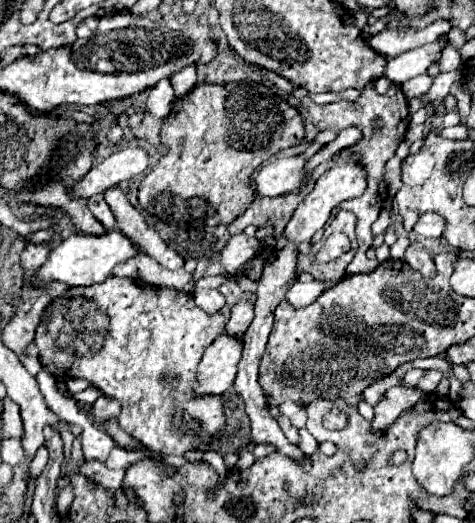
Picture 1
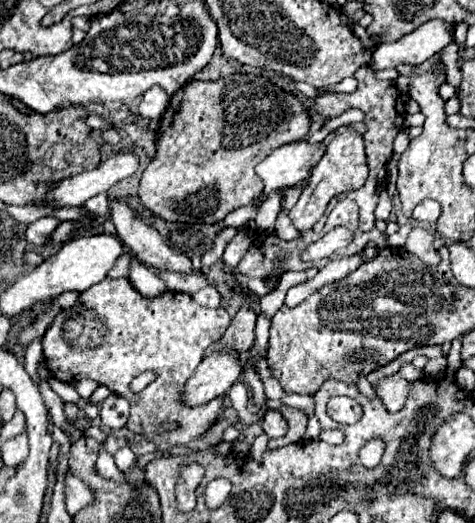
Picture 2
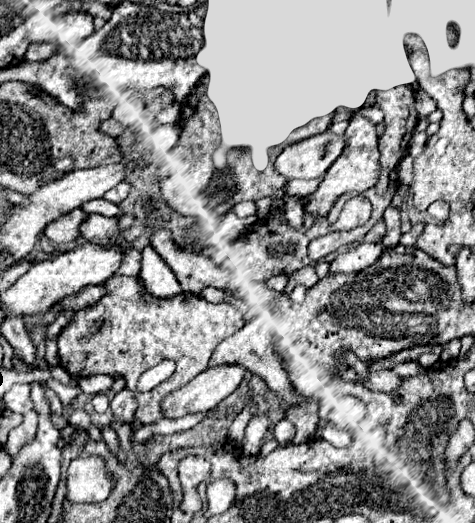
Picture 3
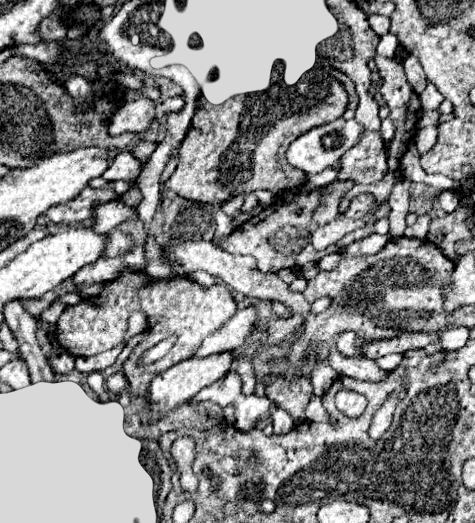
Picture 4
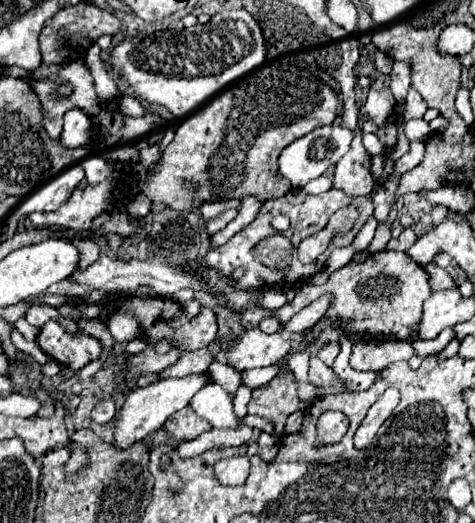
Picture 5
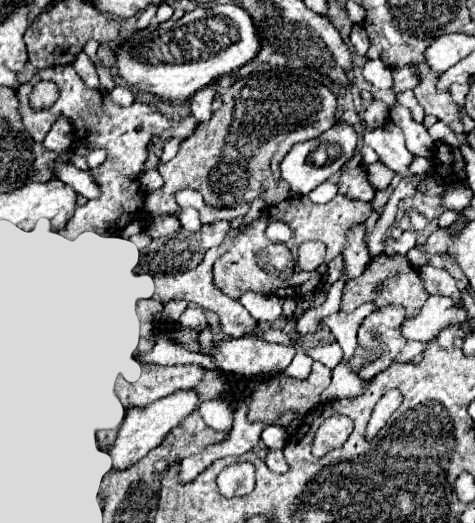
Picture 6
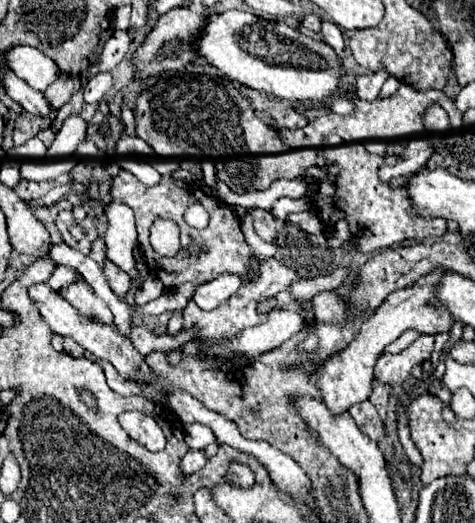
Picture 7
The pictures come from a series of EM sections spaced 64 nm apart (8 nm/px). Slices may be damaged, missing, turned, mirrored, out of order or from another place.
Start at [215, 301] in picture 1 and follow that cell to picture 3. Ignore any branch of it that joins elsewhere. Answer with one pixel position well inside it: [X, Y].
[212, 295]

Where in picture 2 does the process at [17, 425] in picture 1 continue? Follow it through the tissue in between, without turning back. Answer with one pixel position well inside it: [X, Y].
[18, 426]

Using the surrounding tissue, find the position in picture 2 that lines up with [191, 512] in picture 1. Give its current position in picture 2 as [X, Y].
[202, 509]

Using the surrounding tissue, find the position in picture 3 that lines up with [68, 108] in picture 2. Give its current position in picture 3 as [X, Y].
[91, 101]

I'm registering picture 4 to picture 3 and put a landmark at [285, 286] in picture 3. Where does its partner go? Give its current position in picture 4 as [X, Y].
[289, 276]

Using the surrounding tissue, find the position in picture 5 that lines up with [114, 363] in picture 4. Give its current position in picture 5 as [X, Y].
[98, 374]

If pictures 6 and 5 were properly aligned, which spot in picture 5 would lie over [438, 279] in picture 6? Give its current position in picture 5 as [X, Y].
[438, 278]

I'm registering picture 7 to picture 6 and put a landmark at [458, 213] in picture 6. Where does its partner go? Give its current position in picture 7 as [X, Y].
[15, 197]

